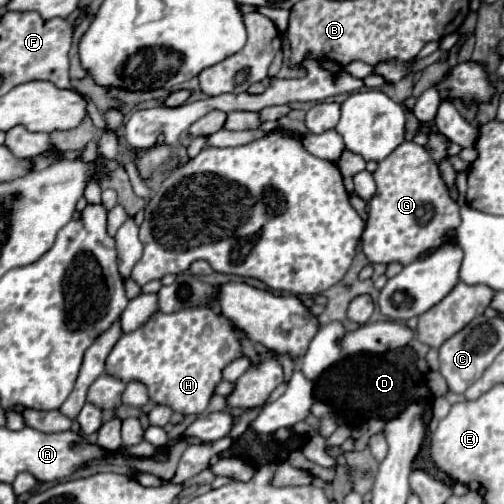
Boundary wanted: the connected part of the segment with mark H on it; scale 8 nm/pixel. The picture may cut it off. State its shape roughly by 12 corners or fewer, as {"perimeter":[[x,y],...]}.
{"perimeter":[[214,309],[156,313],[124,333],[106,373],[200,415],[236,327]]}

